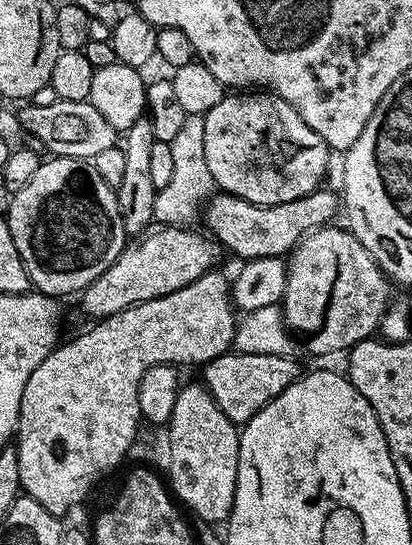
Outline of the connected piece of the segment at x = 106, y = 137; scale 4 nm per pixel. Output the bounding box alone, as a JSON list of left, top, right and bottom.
[19,102,119,159]

